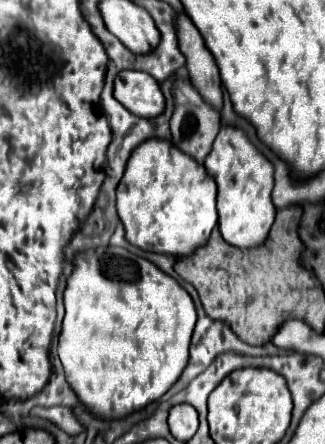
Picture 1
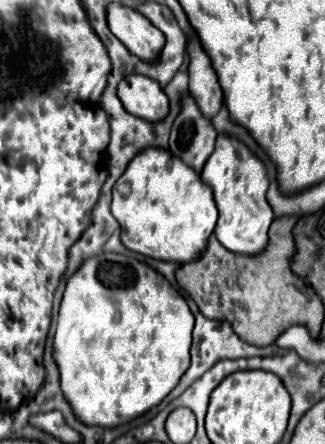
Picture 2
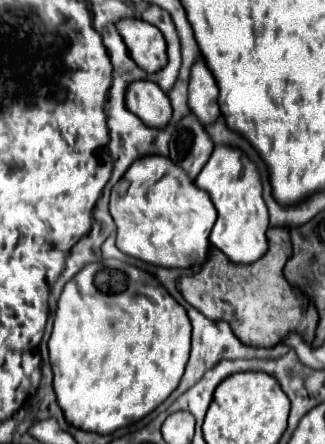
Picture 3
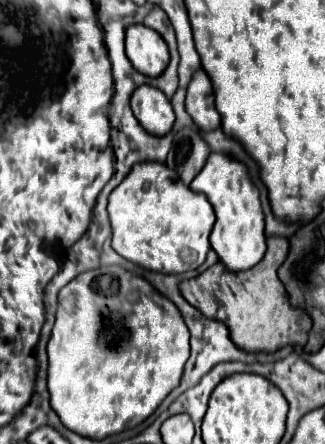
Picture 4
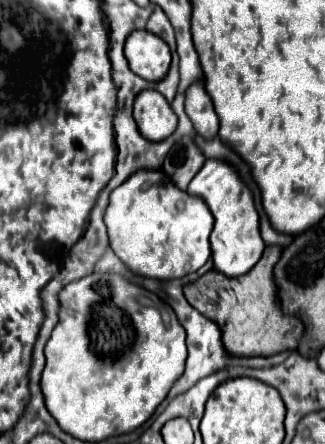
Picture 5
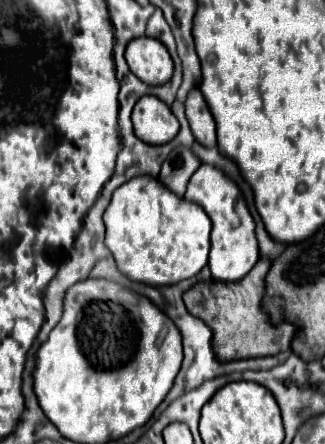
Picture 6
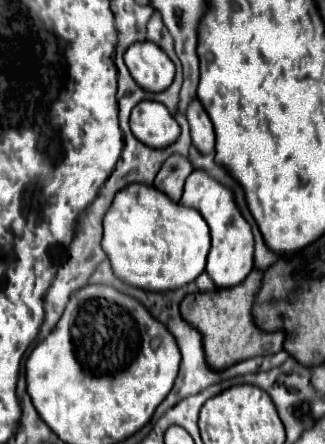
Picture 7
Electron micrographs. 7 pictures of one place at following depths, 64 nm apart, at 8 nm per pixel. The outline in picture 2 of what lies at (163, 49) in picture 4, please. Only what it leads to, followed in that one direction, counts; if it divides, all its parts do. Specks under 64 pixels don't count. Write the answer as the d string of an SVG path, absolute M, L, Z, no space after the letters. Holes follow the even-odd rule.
M108 4L108 28L140 60L158 60L164 46L164 34L138 10L124 4Z

